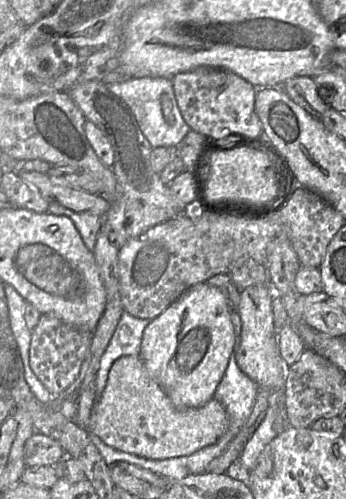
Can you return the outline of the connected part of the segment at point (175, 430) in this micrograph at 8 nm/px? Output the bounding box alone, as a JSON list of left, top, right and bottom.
[87,356,227,460]

